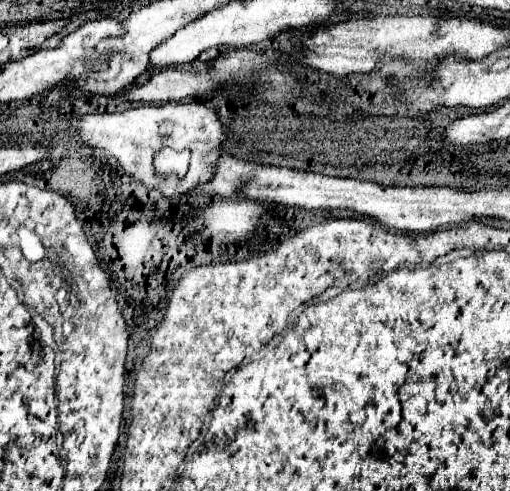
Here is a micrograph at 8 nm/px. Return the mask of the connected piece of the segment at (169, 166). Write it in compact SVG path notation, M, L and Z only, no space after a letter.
M163 147L153 155L153 171L159 179L165 179L169 175L175 175L177 179L183 179L187 175L187 157L191 151L175 151L169 147Z

